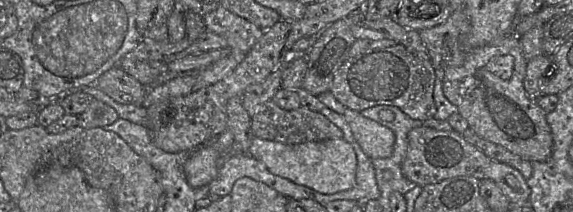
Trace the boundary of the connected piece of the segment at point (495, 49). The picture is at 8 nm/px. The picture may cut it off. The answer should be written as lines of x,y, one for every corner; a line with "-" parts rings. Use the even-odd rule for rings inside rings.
508,34
496,39
488,45
475,47
465,54
464,63
459,67
448,67
443,75
442,90
445,98
456,108
465,122
465,129
476,137
494,143
521,159
529,162
547,161
553,149
553,139
545,120
545,114
526,95
523,80
526,73
527,60
522,53
519,38

